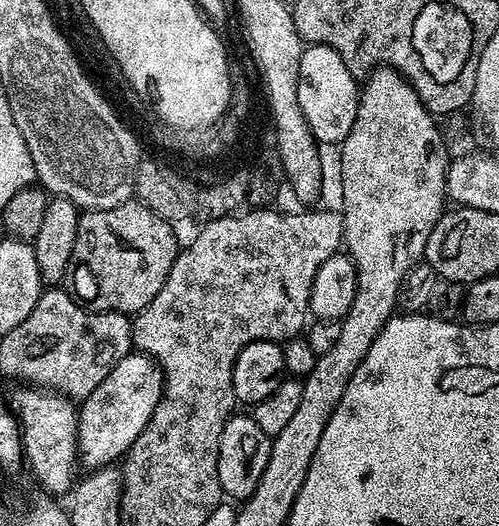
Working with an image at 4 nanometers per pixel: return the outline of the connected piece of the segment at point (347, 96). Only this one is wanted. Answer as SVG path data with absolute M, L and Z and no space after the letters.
M308 44L301 55L301 71L299 72L299 82L297 83L297 103L301 103L301 111L313 131L316 142L320 146L338 146L349 135L353 123L357 119L357 107L359 106L360 82L345 67L345 59L333 47L328 45Z

